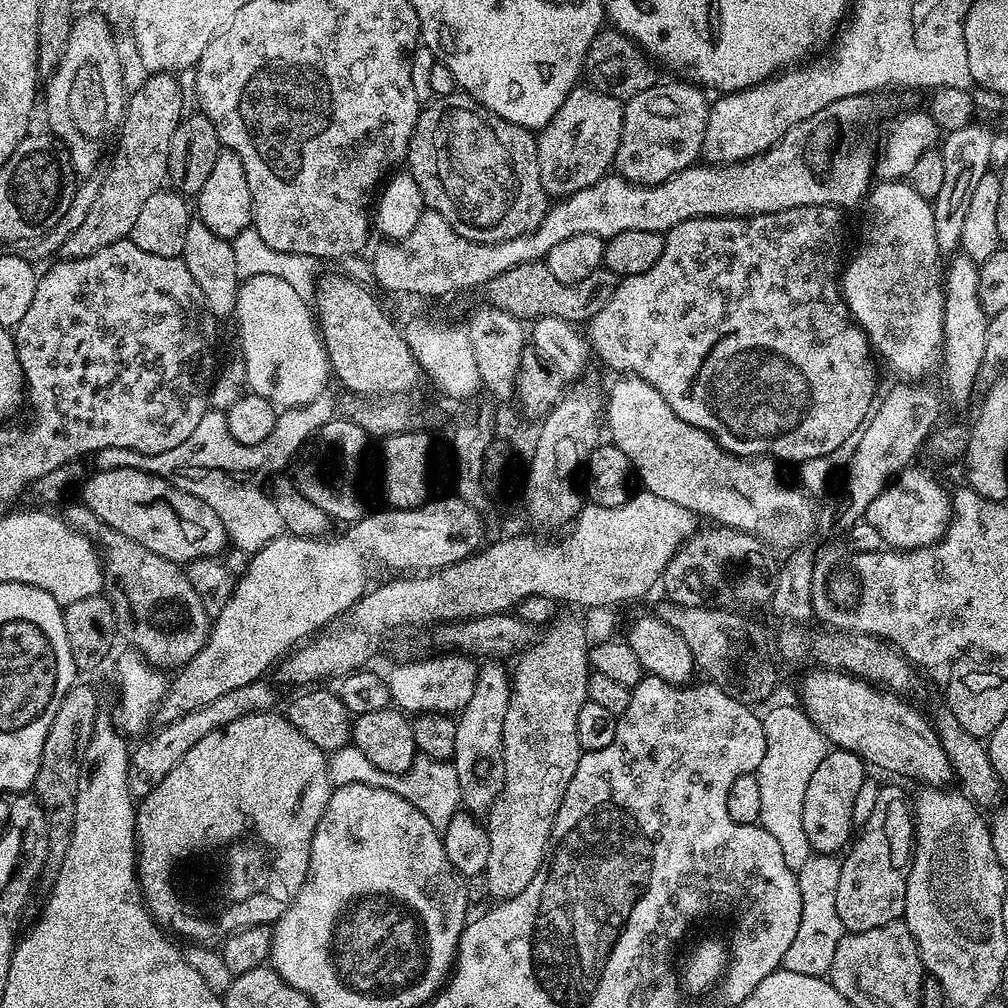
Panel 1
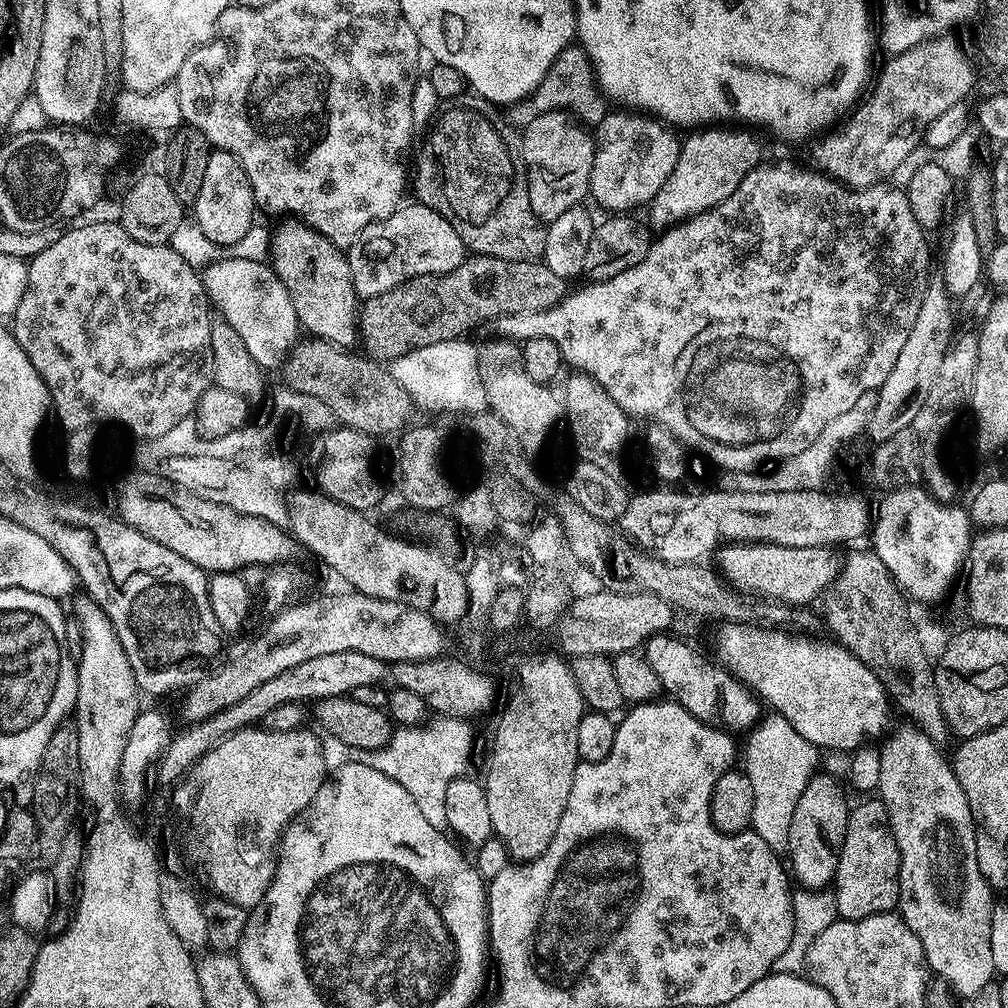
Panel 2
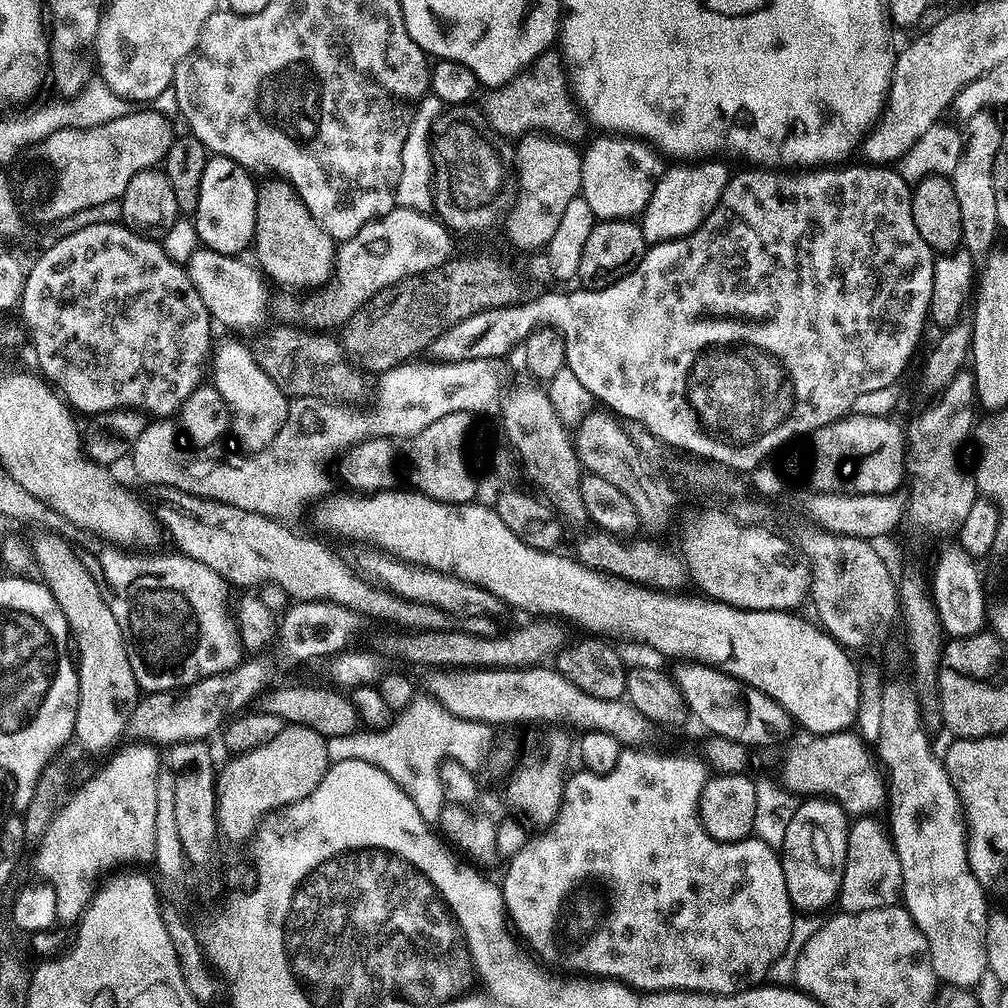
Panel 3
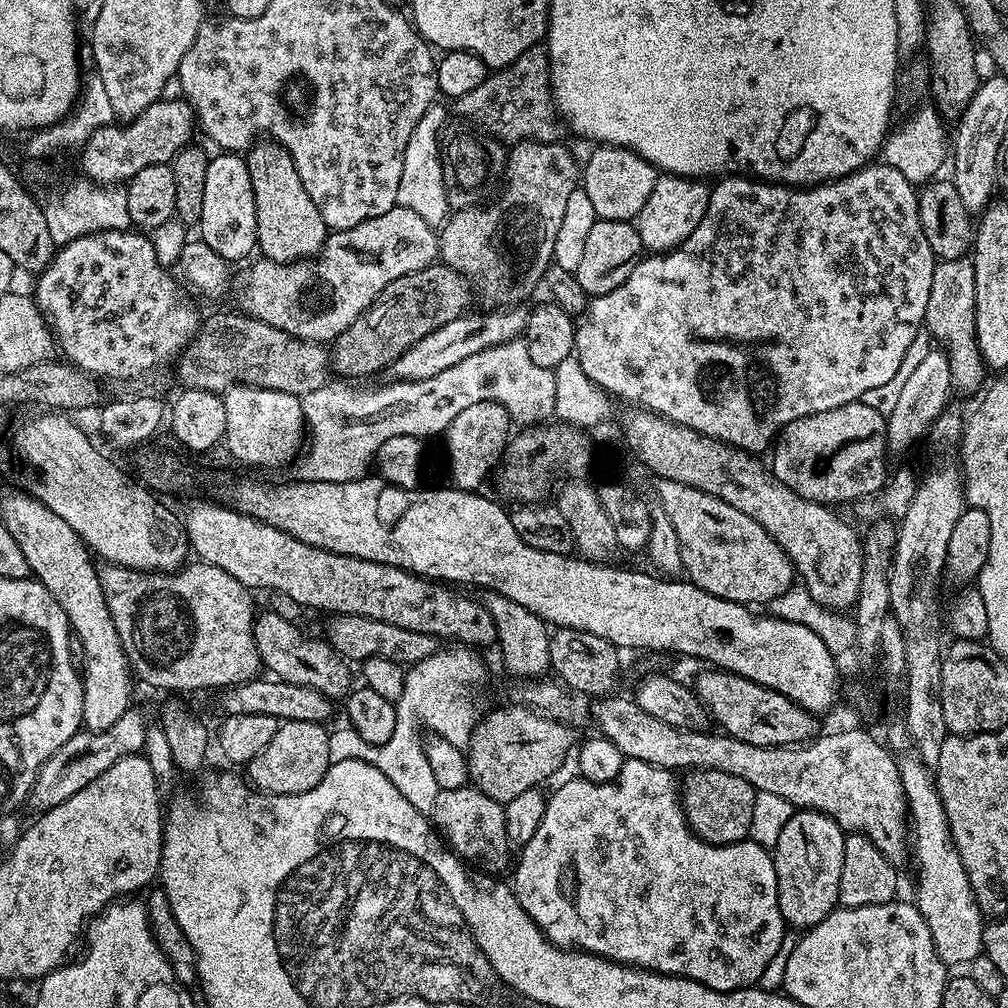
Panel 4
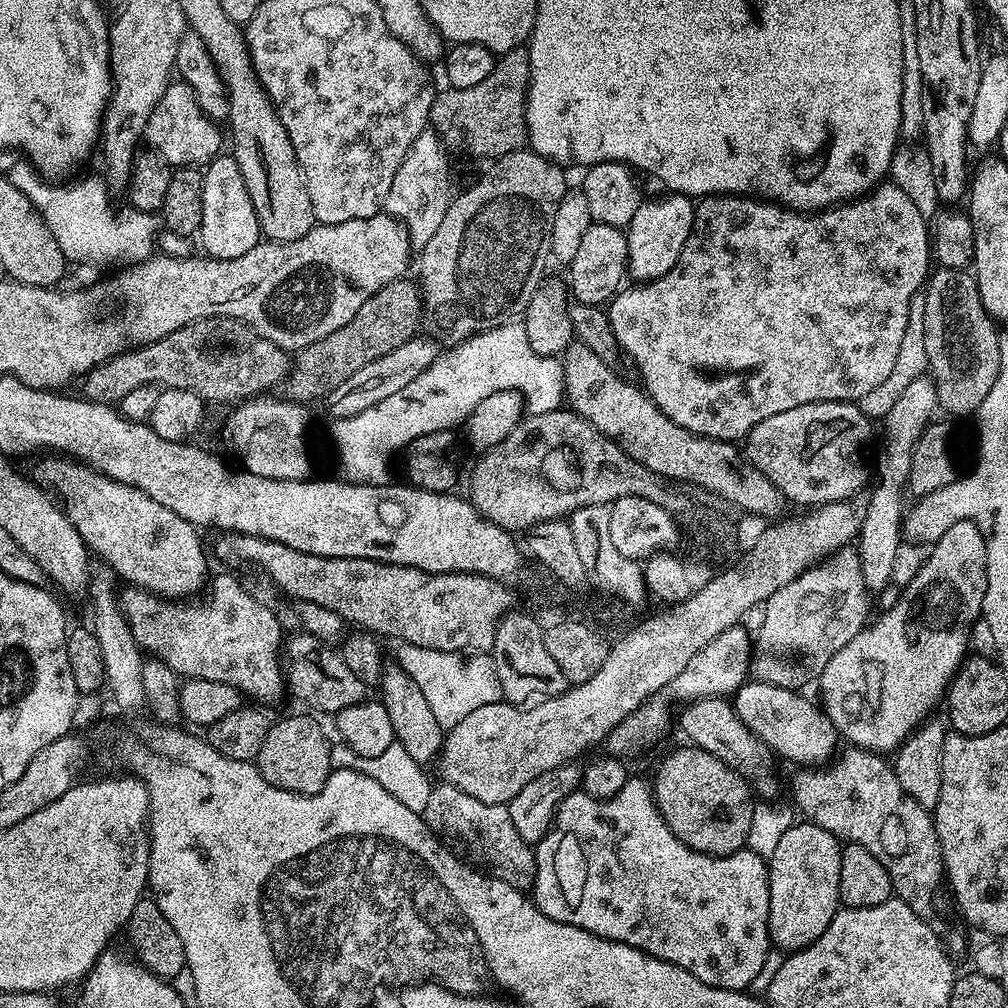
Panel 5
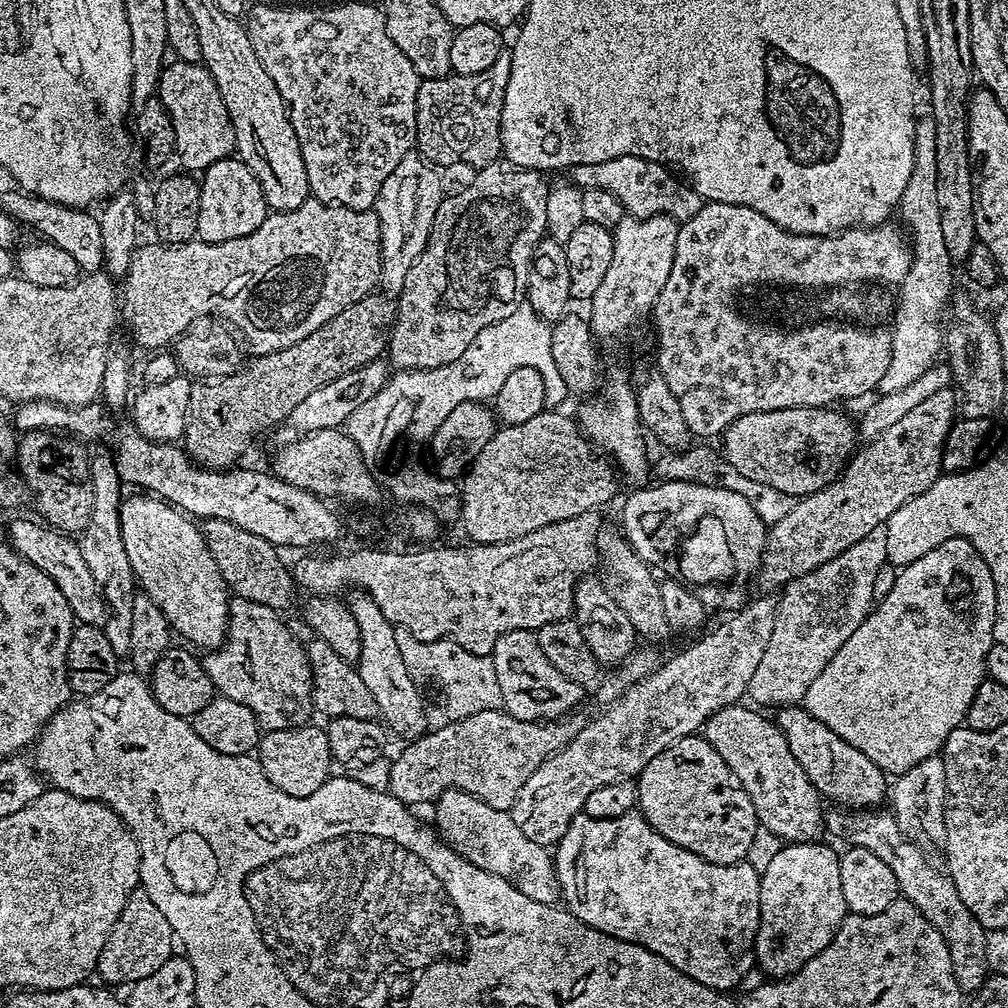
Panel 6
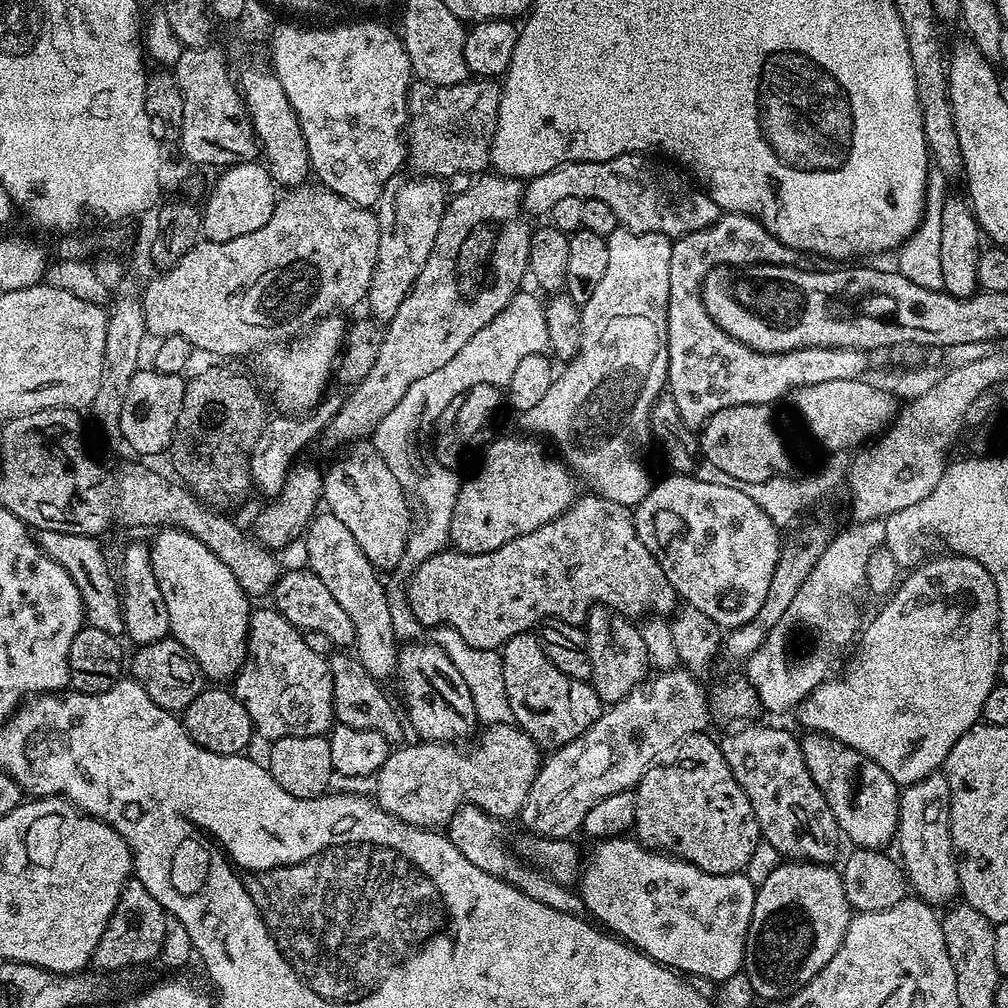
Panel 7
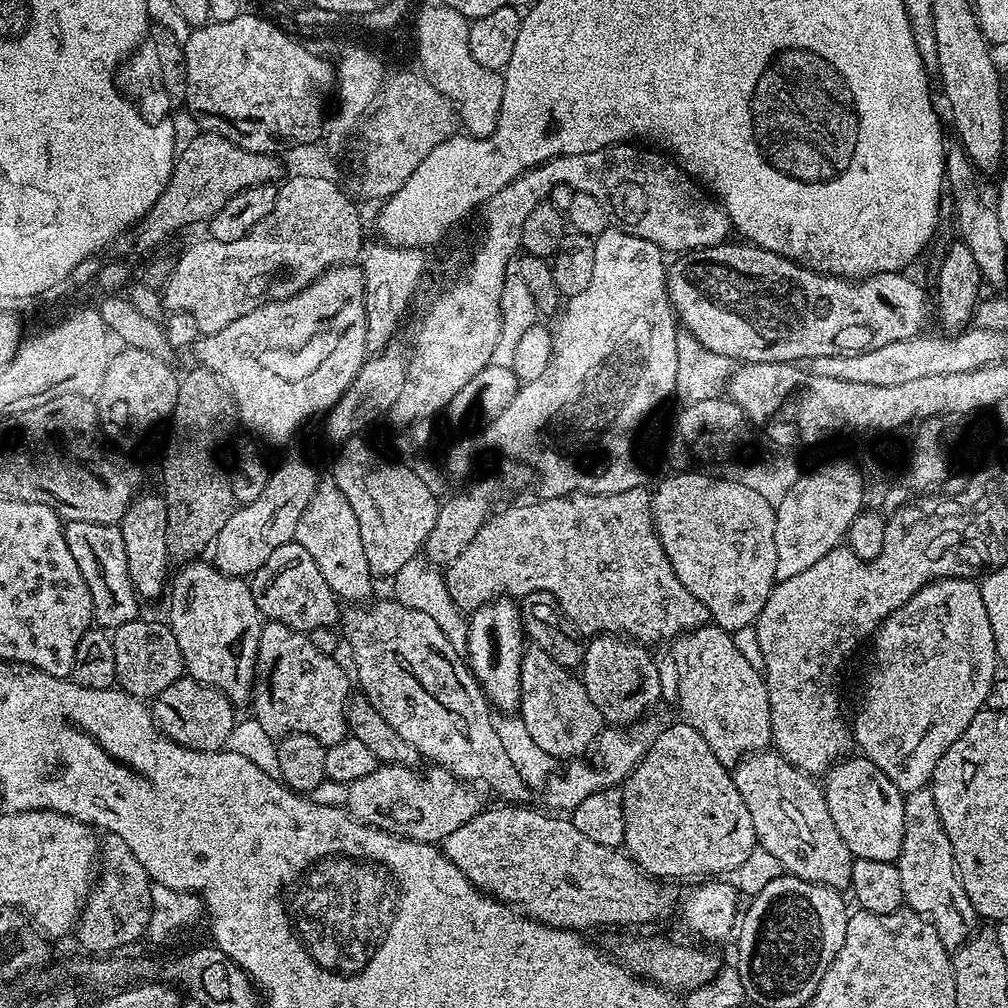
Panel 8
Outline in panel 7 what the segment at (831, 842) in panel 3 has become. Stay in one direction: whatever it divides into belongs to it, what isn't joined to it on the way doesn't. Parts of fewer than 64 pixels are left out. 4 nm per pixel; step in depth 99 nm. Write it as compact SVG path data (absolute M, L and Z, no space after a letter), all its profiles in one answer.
M782 862L778 866L778 870L774 870L774 874L770 874L770 878L766 878L766 882L762 882L756 889L756 901L754 902L754 914L750 918L750 930L746 938L746 950L744 951L744 966L742 971L750 978L750 986L753 993L757 997L760 996L769 1002L778 1000L787 1000L789 996L793 996L798 990L802 990L818 973L822 970L822 966L826 966L826 962L830 962L830 958L834 958L834 954L838 950L838 946L842 946L842 938L846 938L846 926L852 920L854 910L846 902L846 890L842 890L842 878L839 871L835 867L826 864L809 864L807 862Z

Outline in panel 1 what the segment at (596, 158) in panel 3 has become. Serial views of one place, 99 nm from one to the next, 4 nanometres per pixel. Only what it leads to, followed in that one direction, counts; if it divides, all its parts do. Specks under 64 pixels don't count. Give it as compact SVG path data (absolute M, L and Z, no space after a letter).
M657 83L623 101L624 117L622 118L620 145L616 151L614 168L631 184L661 184L666 178L693 167L701 159L710 100L709 97L706 98L700 93L703 91L695 83L676 83L680 84Z

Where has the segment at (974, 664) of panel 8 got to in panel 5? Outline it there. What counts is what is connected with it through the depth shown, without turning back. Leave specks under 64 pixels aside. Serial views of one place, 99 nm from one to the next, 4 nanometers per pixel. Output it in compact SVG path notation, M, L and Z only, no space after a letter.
M956 520L954 526L950 526L946 530L946 534L935 537L932 548L932 553L924 560L924 565L917 570L912 576L912 581L908 585L903 586L899 593L899 599L893 608L881 611L880 617L876 621L869 623L846 646L842 646L832 655L829 655L823 662L824 669L820 672L820 696L818 695L819 703L822 705L825 712L828 713L830 722L836 727L837 733L841 737L848 739L849 745L866 748L869 752L879 752L881 754L895 753L896 749L904 743L909 734L916 731L921 724L929 719L932 707L936 703L945 699L948 691L948 685L956 676L956 671L960 669L966 657L970 652L970 637L972 634L972 626L977 620L981 619L984 610L984 595L986 594L986 586L988 585L988 555L986 554L986 537L980 531L973 520Z

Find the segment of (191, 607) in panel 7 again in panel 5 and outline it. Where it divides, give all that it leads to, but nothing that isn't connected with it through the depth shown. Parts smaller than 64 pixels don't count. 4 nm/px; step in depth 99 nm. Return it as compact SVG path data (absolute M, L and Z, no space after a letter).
M64 454L45 456L39 479L58 497L89 549L98 552L121 581L165 598L192 598L188 596L205 587L208 560L196 533L197 525L174 514L174 510L166 510L142 490L111 480L75 458Z

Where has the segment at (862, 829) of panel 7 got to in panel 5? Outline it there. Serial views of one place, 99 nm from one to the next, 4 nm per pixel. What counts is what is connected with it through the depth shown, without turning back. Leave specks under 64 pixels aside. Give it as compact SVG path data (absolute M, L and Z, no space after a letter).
M752 678L734 693L734 707L738 718L742 718L744 725L759 740L763 741L779 759L781 756L784 760L793 760L796 766L824 766L837 755L836 740L838 741L838 733L823 707L815 699L812 699L813 701L807 700L801 692L795 688L770 685Z

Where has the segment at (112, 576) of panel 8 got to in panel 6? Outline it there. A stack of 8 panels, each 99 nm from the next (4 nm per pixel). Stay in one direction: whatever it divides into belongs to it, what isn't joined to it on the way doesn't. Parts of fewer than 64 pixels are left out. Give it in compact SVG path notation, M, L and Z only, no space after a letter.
M16 520L10 531L10 543L14 551L26 562L38 566L52 579L54 586L62 590L62 598L70 606L73 617L80 624L89 624L95 628L103 628L109 618L108 607L100 592L99 584L94 580L86 561L82 558L79 543L71 535L56 531L51 526L32 520Z

